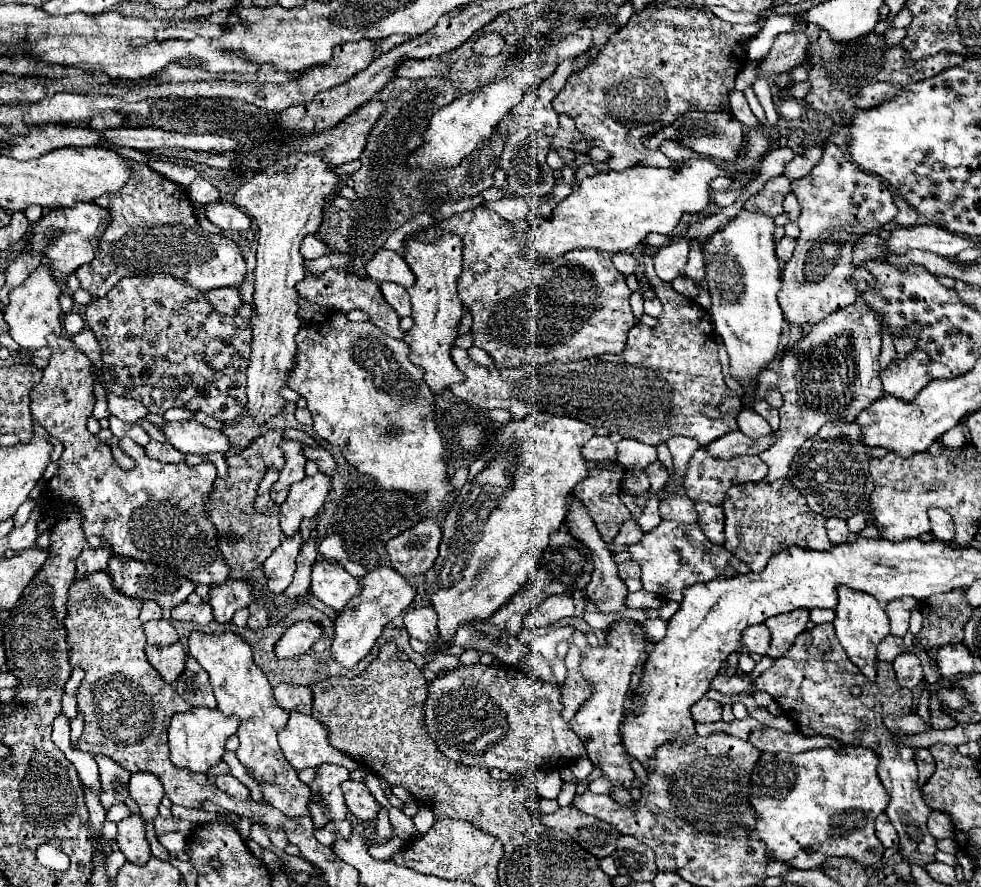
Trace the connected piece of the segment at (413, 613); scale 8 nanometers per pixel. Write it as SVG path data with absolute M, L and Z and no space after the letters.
M433 606L425 608L415 608L405 614L405 628L411 638L417 638L421 642L433 644L439 640L439 630L437 630L437 612Z

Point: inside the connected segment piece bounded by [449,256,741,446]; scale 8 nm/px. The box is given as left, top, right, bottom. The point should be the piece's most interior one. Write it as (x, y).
(653, 389)

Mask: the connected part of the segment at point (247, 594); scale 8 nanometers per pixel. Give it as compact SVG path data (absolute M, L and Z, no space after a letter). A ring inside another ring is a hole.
M227 580L221 586L211 586L209 600L217 622L229 622L233 614L255 602L255 590L249 580Z

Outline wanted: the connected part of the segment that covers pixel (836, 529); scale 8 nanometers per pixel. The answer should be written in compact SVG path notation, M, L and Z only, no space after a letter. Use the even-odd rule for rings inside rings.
M827 518L827 534L829 534L831 544L847 542L847 536L849 536L847 522L841 518Z

